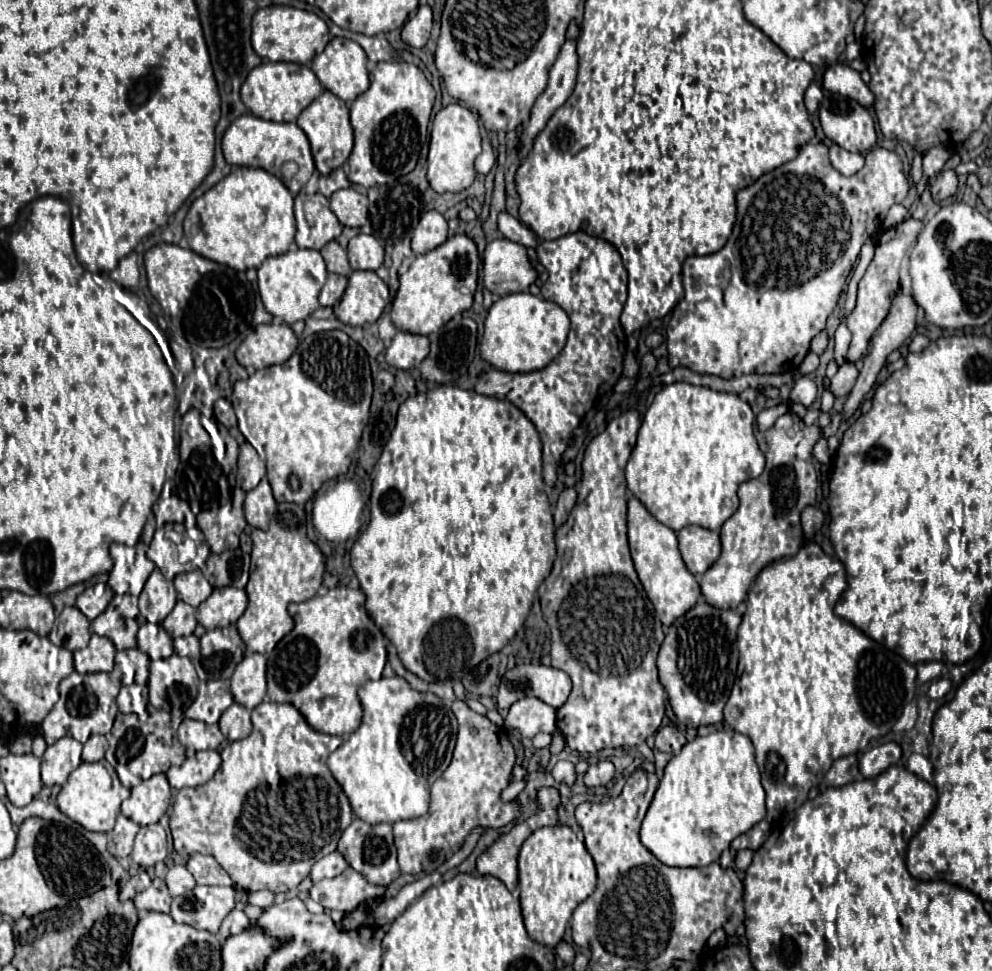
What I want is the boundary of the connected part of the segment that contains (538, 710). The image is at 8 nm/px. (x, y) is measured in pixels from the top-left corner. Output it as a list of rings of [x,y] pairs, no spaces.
[[[521,698],[511,706],[505,726],[519,730],[521,736],[535,736],[539,732],[555,732],[555,720],[555,708],[539,698]]]

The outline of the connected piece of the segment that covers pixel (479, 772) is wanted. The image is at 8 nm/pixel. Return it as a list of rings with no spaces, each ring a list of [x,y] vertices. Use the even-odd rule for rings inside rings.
[[[455,700],[451,710],[459,720],[457,746],[449,768],[431,786],[429,812],[421,818],[393,824],[399,868],[407,874],[433,872],[461,848],[471,828],[501,828],[519,816],[517,802],[501,802],[499,798],[501,790],[509,784],[515,766],[515,750],[505,730],[495,726],[487,716],[473,712],[463,700]]]

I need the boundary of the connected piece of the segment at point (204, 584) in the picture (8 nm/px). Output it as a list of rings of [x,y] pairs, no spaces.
[[[193,570],[187,574],[179,574],[175,578],[175,590],[177,590],[179,600],[197,608],[201,602],[205,602],[211,596],[213,586],[207,582],[201,570]]]

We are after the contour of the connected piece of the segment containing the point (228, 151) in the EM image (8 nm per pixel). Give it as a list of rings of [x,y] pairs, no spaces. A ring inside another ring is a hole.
[[[243,114],[231,122],[223,136],[223,154],[227,164],[231,166],[251,166],[251,168],[263,168],[269,174],[281,178],[281,166],[285,162],[295,162],[299,166],[295,174],[295,190],[293,194],[299,194],[299,190],[305,186],[305,182],[315,172],[315,162],[311,158],[311,148],[307,142],[307,136],[303,130],[299,130],[293,122],[269,122],[263,118],[257,118],[253,114]]]

